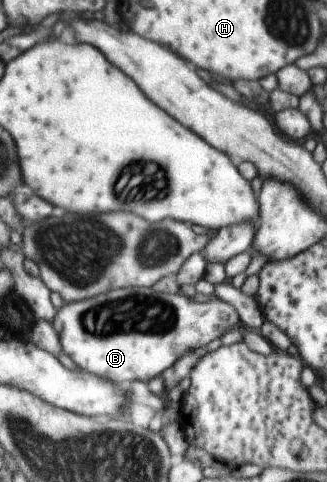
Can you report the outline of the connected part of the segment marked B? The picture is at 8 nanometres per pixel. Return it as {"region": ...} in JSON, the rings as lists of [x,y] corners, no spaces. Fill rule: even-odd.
{"region":[[[146,287],[112,290],[82,302],[65,304],[53,325],[63,352],[80,369],[122,385],[134,381],[147,383],[166,373],[182,356],[214,345],[237,322],[236,310],[218,297],[200,303],[178,292],[156,292]]]}

